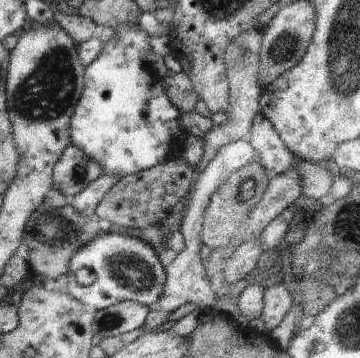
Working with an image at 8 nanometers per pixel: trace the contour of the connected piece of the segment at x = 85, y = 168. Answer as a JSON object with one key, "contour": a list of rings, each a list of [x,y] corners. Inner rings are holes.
{"contour":[[[71,145],[55,171],[55,187],[64,196],[78,197],[105,174],[105,167],[82,148]]]}

